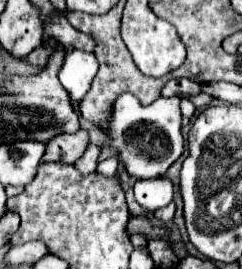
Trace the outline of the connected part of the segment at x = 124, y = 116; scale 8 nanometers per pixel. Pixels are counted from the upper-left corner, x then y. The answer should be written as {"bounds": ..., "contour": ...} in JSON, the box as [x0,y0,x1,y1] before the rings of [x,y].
{"bounds":[109,95,183,179],"contour":[[[121,95],[115,101],[109,135],[113,139],[113,147],[117,149],[117,157],[125,163],[125,169],[135,179],[151,179],[165,175],[169,165],[179,159],[183,153],[183,135],[181,135],[181,99],[159,97],[151,105],[141,105],[133,95]]]}

